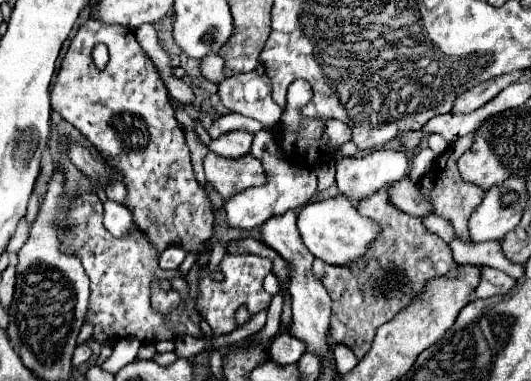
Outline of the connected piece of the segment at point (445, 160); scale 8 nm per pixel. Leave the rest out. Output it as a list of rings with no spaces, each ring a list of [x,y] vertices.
[[[466,135],[462,139],[458,139],[456,143],[452,143],[436,161],[434,165],[430,167],[430,171],[418,181],[418,187],[420,191],[424,193],[426,199],[430,199],[434,203],[434,213],[440,215],[440,217],[446,217],[452,221],[454,229],[456,229],[456,235],[458,239],[462,241],[468,241],[468,229],[466,229],[466,223],[468,223],[468,217],[470,213],[482,203],[484,199],[484,189],[478,189],[476,185],[470,185],[470,183],[464,183],[460,173],[458,173],[458,167],[456,167],[456,159],[466,151],[470,149],[474,137],[472,135]]]

